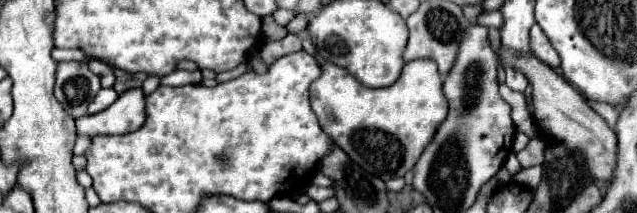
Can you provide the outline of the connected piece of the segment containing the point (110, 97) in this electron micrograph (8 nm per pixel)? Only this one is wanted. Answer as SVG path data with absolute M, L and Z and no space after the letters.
M101 89L101 91L97 93L97 97L89 103L87 113L93 115L93 113L99 113L99 111L107 109L109 105L113 105L113 103L117 101L117 97L119 97L119 95L115 93L115 89Z

